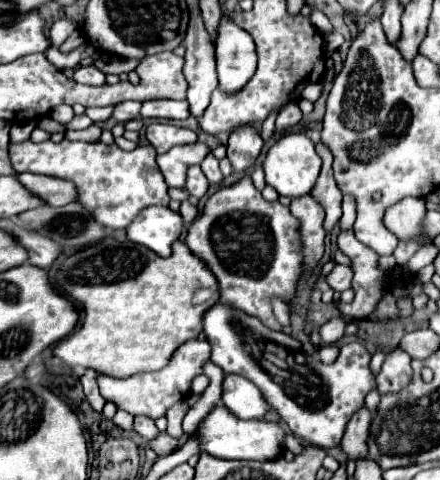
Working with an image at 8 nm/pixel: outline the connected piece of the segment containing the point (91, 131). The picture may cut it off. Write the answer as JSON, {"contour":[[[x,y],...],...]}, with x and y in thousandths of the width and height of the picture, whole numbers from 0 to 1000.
{"contour":[[[207,258],[193,271],[152,271],[148,288],[157,292],[189,292],[189,296],[220,296],[230,283],[230,267],[220,258]]]}

